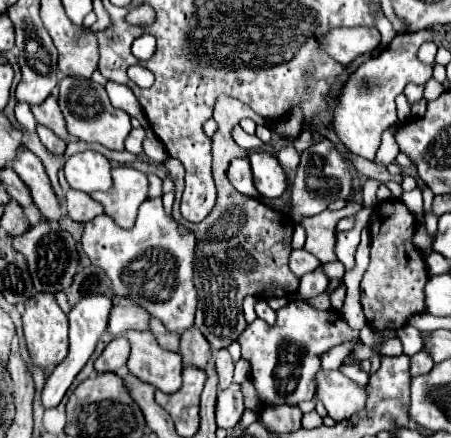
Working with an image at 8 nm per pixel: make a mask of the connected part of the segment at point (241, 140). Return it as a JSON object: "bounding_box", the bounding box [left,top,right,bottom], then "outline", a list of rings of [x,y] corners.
{"bounding_box":[233,126,263,152],"outline":[[[235,126],[233,128],[233,138],[235,138],[235,142],[245,150],[249,150],[249,152],[253,152],[253,150],[261,150],[263,148],[263,142],[257,138],[257,136],[249,136],[249,134],[245,134],[243,130],[241,130],[241,126]]]}

